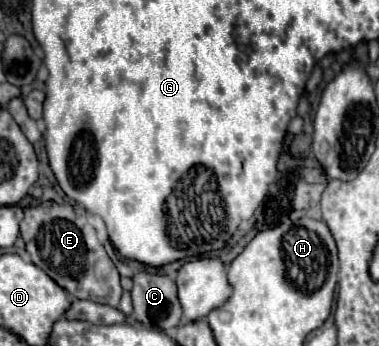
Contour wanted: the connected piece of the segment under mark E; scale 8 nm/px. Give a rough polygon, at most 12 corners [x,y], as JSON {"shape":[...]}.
{"shape":[[25,209],[31,261],[75,299],[117,307],[119,273],[85,213]]}

